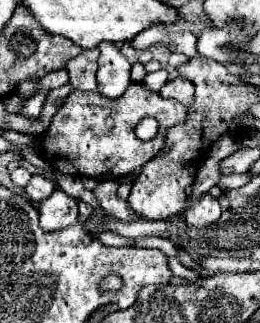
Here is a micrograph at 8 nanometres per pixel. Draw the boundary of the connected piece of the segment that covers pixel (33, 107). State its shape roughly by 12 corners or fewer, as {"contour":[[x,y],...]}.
{"contour":[[48,92],[33,95],[25,101],[25,117],[37,119]]}

